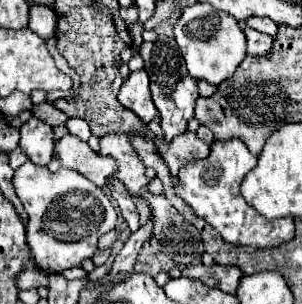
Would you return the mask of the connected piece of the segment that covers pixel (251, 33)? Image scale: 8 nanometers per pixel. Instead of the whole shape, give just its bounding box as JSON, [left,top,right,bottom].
[244,27,272,55]

